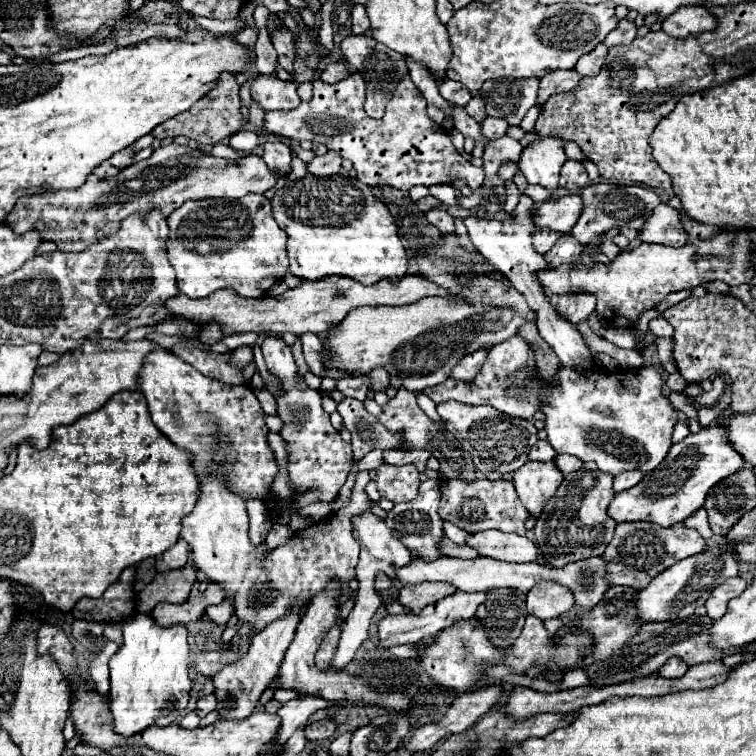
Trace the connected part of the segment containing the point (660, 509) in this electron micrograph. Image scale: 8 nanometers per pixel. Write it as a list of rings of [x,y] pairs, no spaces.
[[[715,424],[701,428],[697,434],[689,434],[673,444],[667,458],[651,474],[645,474],[639,486],[619,492],[609,506],[609,514],[617,522],[645,520],[659,526],[673,526],[697,512],[703,506],[707,492],[729,474],[741,470],[743,464],[745,458],[729,442],[727,426]]]

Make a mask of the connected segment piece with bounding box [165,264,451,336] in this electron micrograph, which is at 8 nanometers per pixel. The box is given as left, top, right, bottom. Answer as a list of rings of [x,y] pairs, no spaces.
[[[411,264],[409,272],[395,284],[381,280],[377,284],[363,286],[361,282],[357,282],[353,278],[335,276],[335,278],[325,278],[319,282],[307,280],[301,286],[287,290],[281,296],[267,296],[267,298],[245,298],[245,296],[239,296],[231,288],[217,290],[211,296],[201,298],[201,300],[177,294],[165,302],[165,308],[169,314],[173,314],[177,318],[193,320],[197,324],[217,322],[225,336],[245,334],[245,332],[257,332],[257,334],[261,334],[261,332],[275,332],[275,334],[293,332],[293,334],[301,336],[305,332],[321,334],[323,330],[327,330],[327,326],[331,326],[331,322],[341,322],[345,318],[345,314],[357,306],[413,304],[425,296],[451,296],[451,294],[447,290],[443,290],[441,286],[431,284],[425,278],[421,278],[417,274],[417,268]]]

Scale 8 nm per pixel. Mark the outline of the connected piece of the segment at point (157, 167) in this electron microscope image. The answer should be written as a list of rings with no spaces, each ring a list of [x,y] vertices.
[[[163,144],[147,160],[123,168],[113,178],[97,178],[89,174],[83,186],[75,190],[45,190],[39,194],[25,194],[17,200],[11,214],[5,218],[13,226],[15,234],[23,234],[31,228],[43,230],[43,240],[57,242],[63,252],[79,252],[97,240],[95,232],[115,234],[121,220],[133,212],[147,214],[159,208],[169,216],[187,200],[201,198],[241,198],[247,192],[263,194],[271,190],[287,174],[271,170],[261,156],[245,154],[235,162],[227,158],[215,158],[189,146]]]

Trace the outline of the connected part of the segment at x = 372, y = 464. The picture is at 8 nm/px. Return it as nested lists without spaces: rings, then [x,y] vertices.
[[[371,450],[367,456],[363,456],[361,460],[353,460],[353,464],[351,464],[351,472],[353,474],[357,474],[357,472],[361,472],[361,470],[375,470],[375,468],[379,468],[383,464],[383,456],[381,456],[381,452],[379,450]]]

